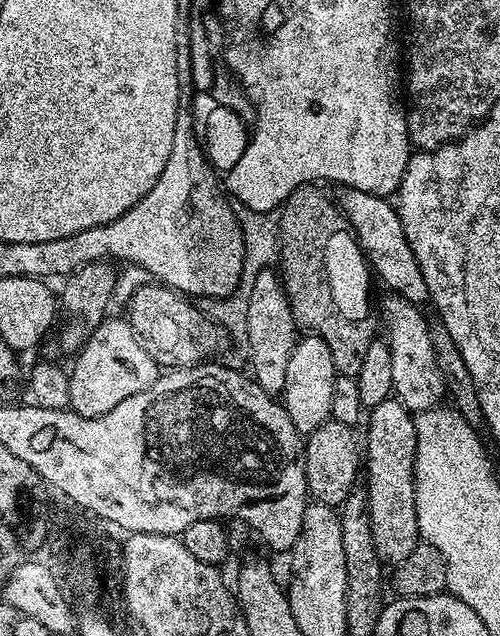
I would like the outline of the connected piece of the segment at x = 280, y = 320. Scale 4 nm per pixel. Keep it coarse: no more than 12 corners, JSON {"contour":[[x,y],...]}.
{"contour":[[280,276],[253,278],[245,309],[252,378],[282,394],[297,341]]}

